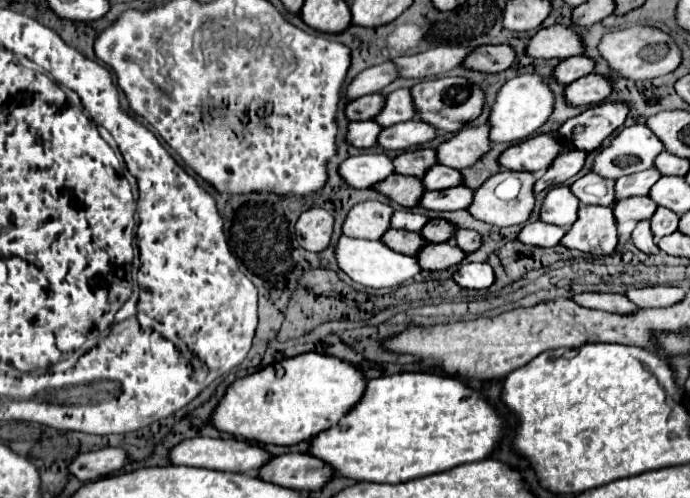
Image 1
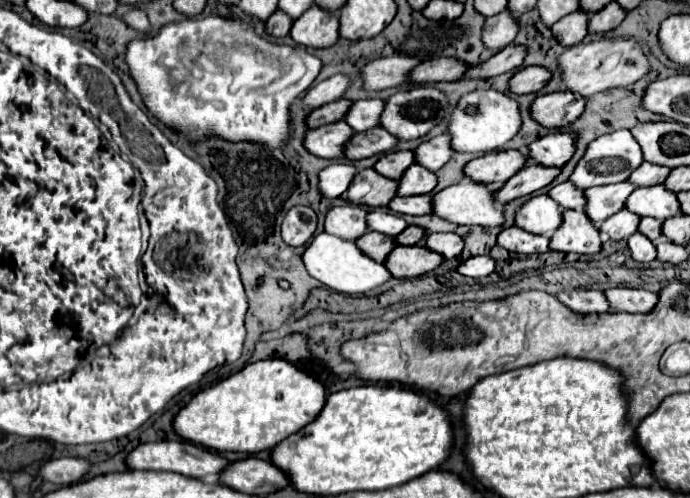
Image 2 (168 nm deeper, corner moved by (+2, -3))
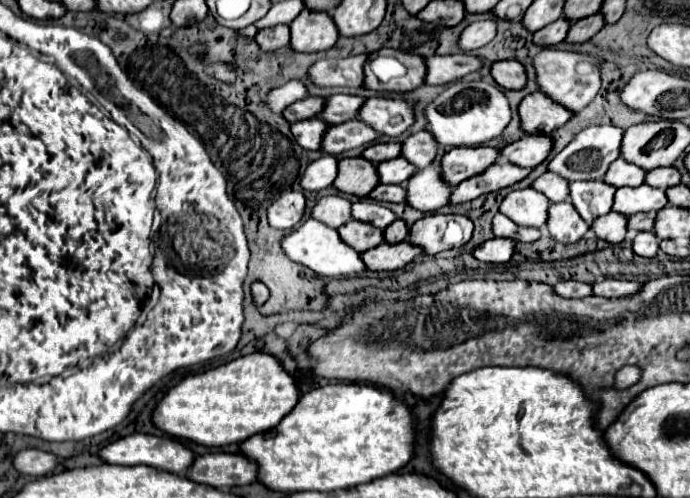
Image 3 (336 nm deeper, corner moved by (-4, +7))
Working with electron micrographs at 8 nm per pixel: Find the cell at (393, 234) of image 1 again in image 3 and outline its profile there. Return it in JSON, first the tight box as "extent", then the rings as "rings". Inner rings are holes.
{"extent":[337,220,383,252],"rings":[[[359,220],[347,222],[337,232],[341,232],[341,238],[345,238],[345,242],[349,242],[357,252],[367,252],[383,242],[383,230]]]}

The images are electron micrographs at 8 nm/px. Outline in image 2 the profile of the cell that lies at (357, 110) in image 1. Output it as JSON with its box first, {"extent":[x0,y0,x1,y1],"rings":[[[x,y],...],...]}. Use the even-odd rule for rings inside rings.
{"extent":[305,100,351,128],"rings":[[[335,100],[333,104],[325,104],[325,106],[319,106],[319,108],[311,110],[311,114],[305,120],[307,128],[319,128],[319,126],[343,120],[349,106],[351,106],[349,100]]]}

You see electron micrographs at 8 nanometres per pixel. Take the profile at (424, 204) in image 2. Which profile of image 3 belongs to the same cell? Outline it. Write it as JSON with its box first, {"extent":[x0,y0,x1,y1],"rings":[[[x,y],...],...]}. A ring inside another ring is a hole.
{"extent":[369,184,407,204],"rings":[[[381,184],[377,186],[377,190],[373,190],[373,194],[369,194],[373,200],[379,200],[379,202],[401,202],[405,204],[407,202],[407,190],[405,186],[387,186],[387,184]]]}

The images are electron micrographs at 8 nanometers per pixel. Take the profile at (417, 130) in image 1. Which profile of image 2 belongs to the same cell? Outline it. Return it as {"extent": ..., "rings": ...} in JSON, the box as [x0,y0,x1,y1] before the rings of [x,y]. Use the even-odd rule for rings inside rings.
{"extent":[343,128,399,160],"rings":[[[371,128],[369,132],[359,132],[351,136],[351,140],[343,148],[343,154],[347,160],[361,160],[375,154],[391,152],[397,146],[397,142],[399,140],[383,128]]]}

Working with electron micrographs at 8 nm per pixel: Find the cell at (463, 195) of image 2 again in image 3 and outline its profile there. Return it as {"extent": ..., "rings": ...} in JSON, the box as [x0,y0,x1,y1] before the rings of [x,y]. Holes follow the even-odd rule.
{"extent":[407,166,453,212],"rings":[[[427,166],[419,170],[407,182],[409,206],[423,212],[435,212],[443,206],[449,206],[451,194],[453,194],[453,186],[445,182],[445,178],[441,176],[441,172],[437,172],[435,166]]]}

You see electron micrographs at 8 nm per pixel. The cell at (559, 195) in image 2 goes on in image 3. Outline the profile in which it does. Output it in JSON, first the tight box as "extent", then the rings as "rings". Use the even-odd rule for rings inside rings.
{"extent":[531,172,569,202],"rings":[[[545,172],[543,176],[539,176],[531,188],[547,194],[551,202],[563,202],[569,198],[569,180],[553,172]]]}

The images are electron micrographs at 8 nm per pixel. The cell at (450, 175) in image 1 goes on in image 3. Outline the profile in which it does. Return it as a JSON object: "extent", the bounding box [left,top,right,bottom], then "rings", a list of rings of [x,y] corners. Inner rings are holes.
{"extent":[377,158,417,184],"rings":[[[405,158],[381,162],[381,164],[377,164],[377,170],[381,174],[383,184],[405,184],[417,172],[417,168]]]}

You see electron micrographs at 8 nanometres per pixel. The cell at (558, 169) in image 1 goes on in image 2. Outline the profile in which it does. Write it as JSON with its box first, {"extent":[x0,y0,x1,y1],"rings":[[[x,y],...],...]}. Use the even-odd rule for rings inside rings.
{"extent":[493,162,561,204],"rings":[[[527,162],[515,176],[511,176],[505,184],[501,184],[497,190],[493,190],[493,198],[497,202],[505,204],[515,198],[533,194],[535,190],[549,186],[557,178],[559,172],[561,172],[561,168],[543,168],[543,166],[533,166],[531,162]]]}

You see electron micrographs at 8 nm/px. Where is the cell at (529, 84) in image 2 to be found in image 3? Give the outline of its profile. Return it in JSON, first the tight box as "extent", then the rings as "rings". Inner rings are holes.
{"extent":[491,62,527,90],"rings":[[[495,62],[491,66],[493,80],[507,90],[521,90],[527,80],[525,66],[521,62]]]}

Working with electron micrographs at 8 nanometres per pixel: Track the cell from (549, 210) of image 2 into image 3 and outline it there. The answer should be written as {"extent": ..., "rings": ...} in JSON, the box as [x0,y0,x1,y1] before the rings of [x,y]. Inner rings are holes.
{"extent":[499,188,549,228],"rings":[[[533,188],[515,190],[503,202],[499,212],[511,218],[519,226],[543,228],[549,218],[549,198]]]}

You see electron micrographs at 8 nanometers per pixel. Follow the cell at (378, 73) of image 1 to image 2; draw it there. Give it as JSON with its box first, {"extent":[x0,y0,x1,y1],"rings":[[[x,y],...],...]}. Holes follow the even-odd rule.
{"extent":[301,76,351,108],"rings":[[[331,76],[319,84],[313,84],[303,96],[301,96],[301,104],[303,108],[319,108],[323,104],[329,104],[333,100],[339,100],[343,96],[343,92],[351,86],[351,78],[349,76]]]}

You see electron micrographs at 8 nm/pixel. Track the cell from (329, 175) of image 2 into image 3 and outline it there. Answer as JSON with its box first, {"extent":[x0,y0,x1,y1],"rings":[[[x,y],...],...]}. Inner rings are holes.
{"extent":[301,154,339,190],"rings":[[[331,154],[321,156],[319,160],[311,162],[305,170],[305,178],[301,178],[303,190],[323,190],[329,188],[337,178],[337,164],[339,160]]]}

